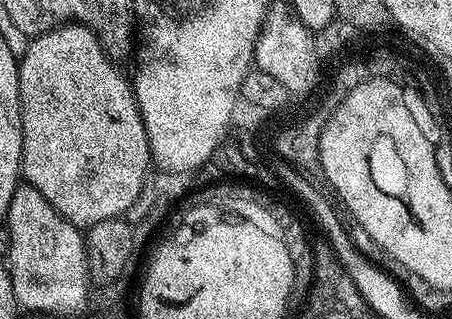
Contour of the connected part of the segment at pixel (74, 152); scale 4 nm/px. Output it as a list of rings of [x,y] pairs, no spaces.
[[[81,24],[55,26],[53,30],[48,30],[45,34],[35,35],[29,41],[26,52],[19,59],[18,65],[20,67],[20,115],[22,116],[22,132],[24,133],[22,136],[22,160],[20,161],[23,181],[27,185],[38,188],[38,192],[42,192],[42,196],[46,196],[48,203],[66,221],[81,228],[93,226],[102,220],[127,215],[130,204],[134,204],[134,200],[138,200],[138,192],[142,192],[142,188],[149,181],[148,166],[153,165],[152,149],[148,143],[144,121],[136,103],[136,91],[129,75],[127,78],[116,67],[119,65],[108,57],[108,53],[100,44],[100,37],[90,27]]]

